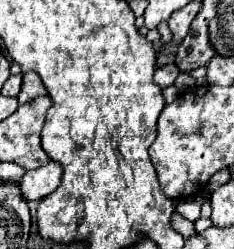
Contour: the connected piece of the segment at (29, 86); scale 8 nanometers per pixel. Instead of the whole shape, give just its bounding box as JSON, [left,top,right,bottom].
[18,71,48,103]

